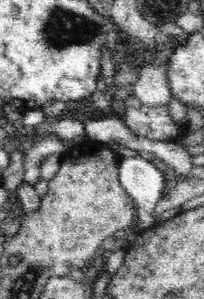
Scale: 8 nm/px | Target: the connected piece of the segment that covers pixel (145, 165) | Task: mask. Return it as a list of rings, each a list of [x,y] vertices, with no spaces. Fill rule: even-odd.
[[[140,155],[121,157],[118,166],[120,183],[136,206],[136,224],[131,229],[145,231],[156,224],[153,217],[157,204],[167,195],[164,194],[166,170],[146,160]]]

